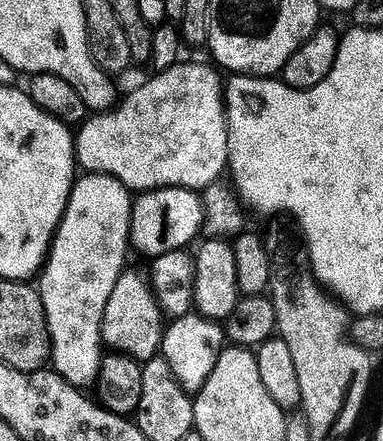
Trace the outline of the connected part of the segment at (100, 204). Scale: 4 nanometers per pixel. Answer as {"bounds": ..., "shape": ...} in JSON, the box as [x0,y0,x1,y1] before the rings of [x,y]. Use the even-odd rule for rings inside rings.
{"bounds":[38,173,133,388],"shape":[[[85,173],[77,177],[64,218],[56,229],[56,239],[48,250],[44,269],[38,275],[44,324],[48,327],[51,369],[67,380],[69,385],[77,388],[87,388],[91,382],[93,385],[102,373],[102,316],[106,312],[106,304],[110,304],[110,292],[114,292],[118,280],[125,273],[124,261],[130,255],[133,201],[130,191],[110,176]]]}

